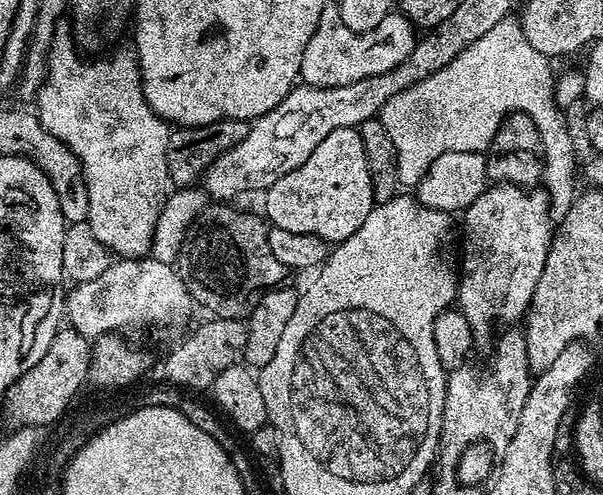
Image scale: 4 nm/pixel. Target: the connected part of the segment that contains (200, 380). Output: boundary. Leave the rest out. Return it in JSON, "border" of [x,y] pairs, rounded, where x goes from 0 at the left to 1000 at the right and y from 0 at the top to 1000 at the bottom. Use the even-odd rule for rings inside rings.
{"border":[[[358,638],[343,642],[332,663],[320,663],[308,673],[312,679],[270,727],[270,760],[279,768],[272,770],[297,788],[305,788],[303,784],[348,786],[360,756],[386,739],[401,721],[403,701],[410,689],[410,657],[403,646]]]}

